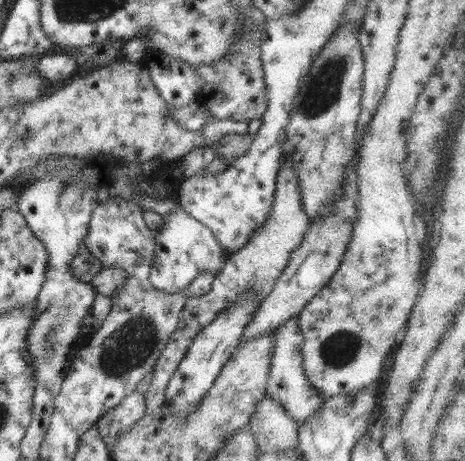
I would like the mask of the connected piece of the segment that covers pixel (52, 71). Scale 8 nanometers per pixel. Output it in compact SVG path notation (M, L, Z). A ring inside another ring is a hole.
M59 50L42 54L36 63L35 70L41 78L61 85L71 79L77 66L71 52Z

